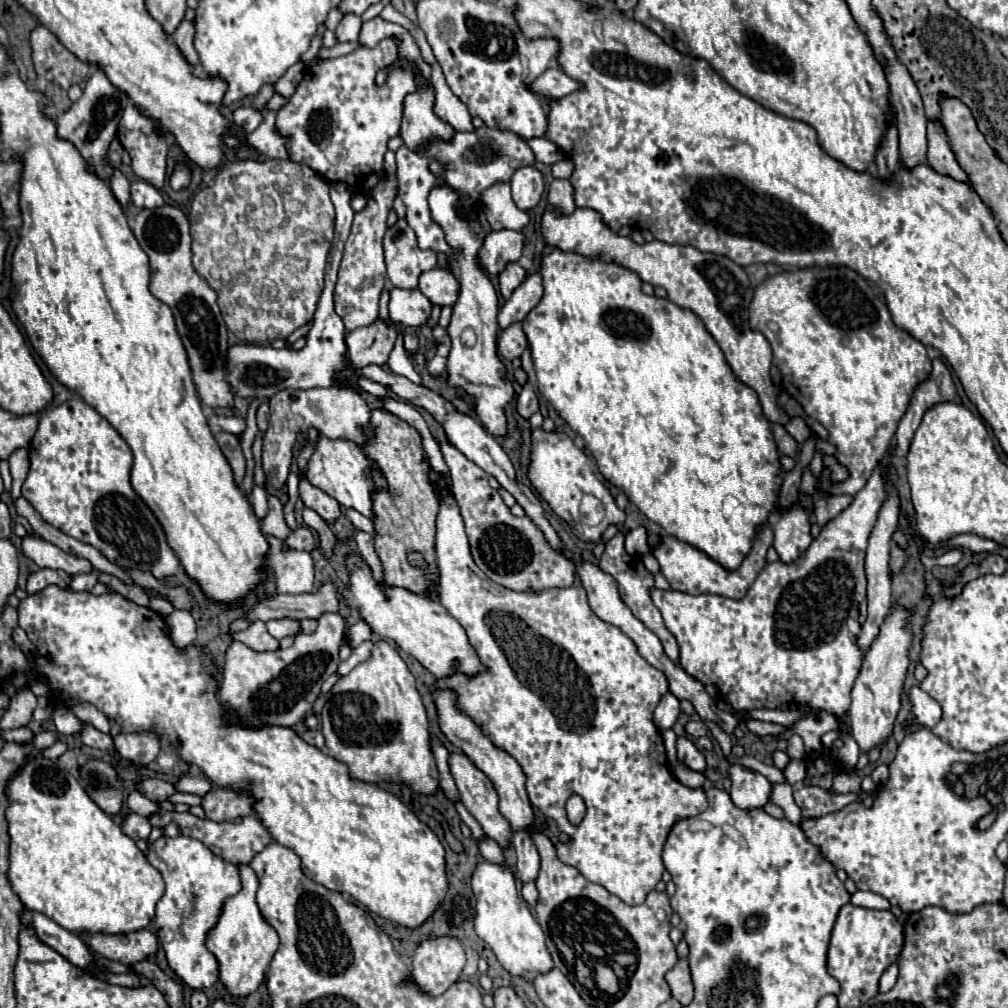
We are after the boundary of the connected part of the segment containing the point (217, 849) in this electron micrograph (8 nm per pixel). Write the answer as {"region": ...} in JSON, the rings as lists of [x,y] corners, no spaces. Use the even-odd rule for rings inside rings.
{"region":[[[174,811],[168,813],[168,815],[164,815],[164,817],[160,813],[156,813],[156,815],[150,817],[150,823],[154,827],[168,825],[170,821],[176,821],[182,827],[182,833],[184,835],[202,841],[212,853],[224,857],[226,861],[230,861],[234,865],[250,863],[256,853],[260,853],[266,845],[272,843],[272,837],[270,837],[268,829],[262,825],[262,821],[256,815],[248,815],[240,823],[216,823],[216,821],[210,821],[210,819],[198,819],[192,813],[174,813]]]}

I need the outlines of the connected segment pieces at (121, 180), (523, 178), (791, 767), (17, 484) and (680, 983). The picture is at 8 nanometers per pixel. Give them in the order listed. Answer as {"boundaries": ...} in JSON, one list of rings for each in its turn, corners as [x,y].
{"boundaries":[[[[114,169],[114,175],[110,179],[110,189],[112,189],[112,193],[120,205],[130,203],[130,181],[118,169]]],[[[522,167],[512,175],[510,187],[512,187],[512,199],[516,207],[522,211],[530,211],[542,199],[544,179],[536,167]]],[[[790,759],[790,763],[783,770],[786,781],[792,786],[801,785],[806,776],[806,767],[807,761],[805,759]]],[[[28,449],[14,451],[8,461],[10,461],[10,471],[12,471],[12,493],[10,493],[10,497],[12,497],[12,501],[18,501],[22,497],[24,479],[28,477],[28,471],[30,471]]],[[[680,959],[672,971],[668,971],[666,981],[672,989],[672,997],[678,999],[682,1005],[690,1005],[694,997],[694,987],[692,987],[692,977],[688,969],[688,961]]]]}

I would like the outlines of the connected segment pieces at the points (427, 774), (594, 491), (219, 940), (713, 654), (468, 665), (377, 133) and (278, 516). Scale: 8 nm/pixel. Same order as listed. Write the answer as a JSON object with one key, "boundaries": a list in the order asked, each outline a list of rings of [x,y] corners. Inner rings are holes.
{"boundaries":[[[[376,641],[372,655],[356,665],[346,677],[340,677],[332,687],[332,693],[324,695],[326,705],[322,709],[322,733],[330,755],[350,767],[350,775],[360,781],[396,781],[410,785],[416,793],[434,793],[438,787],[438,769],[430,749],[426,709],[422,705],[416,681],[400,659],[398,651],[386,643]]],[[[536,427],[536,429],[530,431],[530,435],[532,435],[532,451],[530,451],[528,479],[534,485],[534,489],[540,493],[540,497],[550,505],[550,509],[572,527],[576,537],[580,537],[582,541],[598,541],[610,523],[616,523],[616,525],[624,523],[624,511],[620,511],[616,507],[614,497],[596,479],[596,475],[592,471],[592,465],[594,465],[592,457],[588,457],[582,449],[578,449],[574,445],[574,441],[566,433],[544,431],[542,427]],[[586,493],[598,497],[604,503],[604,507],[606,507],[606,517],[596,527],[588,527],[588,525],[580,523],[578,507],[580,507],[582,495],[586,495]]],[[[240,865],[240,881],[242,889],[240,893],[228,897],[222,905],[220,917],[216,925],[206,935],[206,947],[208,951],[218,959],[220,967],[220,983],[232,997],[248,997],[254,993],[262,979],[264,971],[268,969],[276,949],[278,949],[278,935],[276,931],[264,921],[258,905],[256,905],[256,889],[258,889],[258,877],[252,871],[250,865]]],[[[880,467],[872,473],[854,501],[826,523],[812,545],[792,563],[768,563],[744,599],[726,599],[720,595],[688,595],[682,591],[662,591],[652,587],[650,597],[660,609],[668,631],[680,645],[678,665],[704,685],[716,685],[724,701],[736,711],[776,709],[784,703],[810,705],[836,717],[846,717],[850,707],[850,689],[860,673],[864,653],[858,647],[858,599],[866,599],[864,553],[878,511],[886,499]]],[[[354,555],[348,559],[346,565],[352,569],[350,589],[346,593],[348,605],[360,611],[360,615],[372,627],[372,631],[376,631],[380,637],[396,641],[396,645],[402,651],[416,657],[438,679],[446,679],[456,673],[474,677],[486,671],[474,647],[468,643],[466,631],[460,627],[456,619],[452,619],[452,615],[448,615],[440,601],[430,601],[428,597],[410,593],[400,587],[388,587],[386,583],[376,585],[368,571],[368,565]]],[[[392,37],[382,39],[376,47],[358,47],[356,51],[336,57],[336,59],[320,59],[304,69],[304,77],[290,97],[290,101],[278,111],[276,127],[290,141],[286,145],[292,161],[300,165],[308,165],[316,173],[320,173],[330,183],[346,183],[346,187],[358,195],[368,195],[384,175],[384,155],[388,151],[388,141],[400,135],[402,115],[404,115],[404,99],[408,93],[414,93],[418,69],[402,69],[392,67],[398,59],[398,45]],[[392,67],[386,81],[382,85],[376,83],[376,75],[382,69]]],[[[268,495],[268,515],[262,519],[262,531],[266,535],[274,535],[280,539],[286,539],[292,529],[284,521],[284,511],[280,505],[280,499],[274,495]]]]}

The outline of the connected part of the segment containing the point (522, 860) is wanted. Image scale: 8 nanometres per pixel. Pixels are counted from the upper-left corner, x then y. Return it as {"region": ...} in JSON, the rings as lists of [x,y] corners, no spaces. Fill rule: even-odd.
{"region":[[[524,827],[514,833],[514,849],[518,855],[518,875],[526,883],[530,879],[536,879],[540,871],[540,855],[532,841],[532,829]]]}

